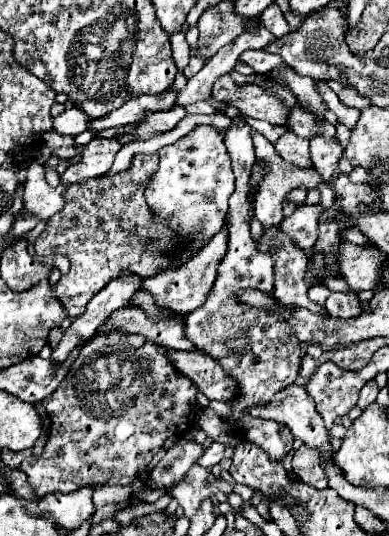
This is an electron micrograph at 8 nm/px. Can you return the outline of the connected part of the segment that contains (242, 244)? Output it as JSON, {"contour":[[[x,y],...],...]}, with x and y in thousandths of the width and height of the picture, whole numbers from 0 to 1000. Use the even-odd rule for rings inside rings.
{"contour":[[[627,215],[596,218],[591,237],[576,244],[576,271],[596,297],[596,315],[607,326],[607,353],[591,364],[591,390],[586,390],[586,468],[560,498],[555,528],[530,558],[504,580],[478,591],[473,625],[509,655],[540,662],[566,677],[586,703],[607,715],[607,741],[586,752],[596,774],[591,785],[612,793],[612,812],[627,823],[643,823],[679,838],[699,860],[720,860],[735,841],[751,838],[751,808],[735,793],[715,785],[684,785],[668,778],[648,778],[638,767],[653,756],[684,756],[699,741],[725,729],[730,722],[751,718],[766,703],[776,644],[761,636],[756,618],[735,614],[735,603],[720,591],[684,584],[679,576],[643,576],[607,562],[607,539],[663,539],[679,547],[699,547],[704,535],[704,487],[689,476],[668,472],[658,453],[643,442],[643,364],[638,364],[638,334],[643,334],[643,308],[653,304],[653,271],[643,252],[643,233],[632,229]]]}

